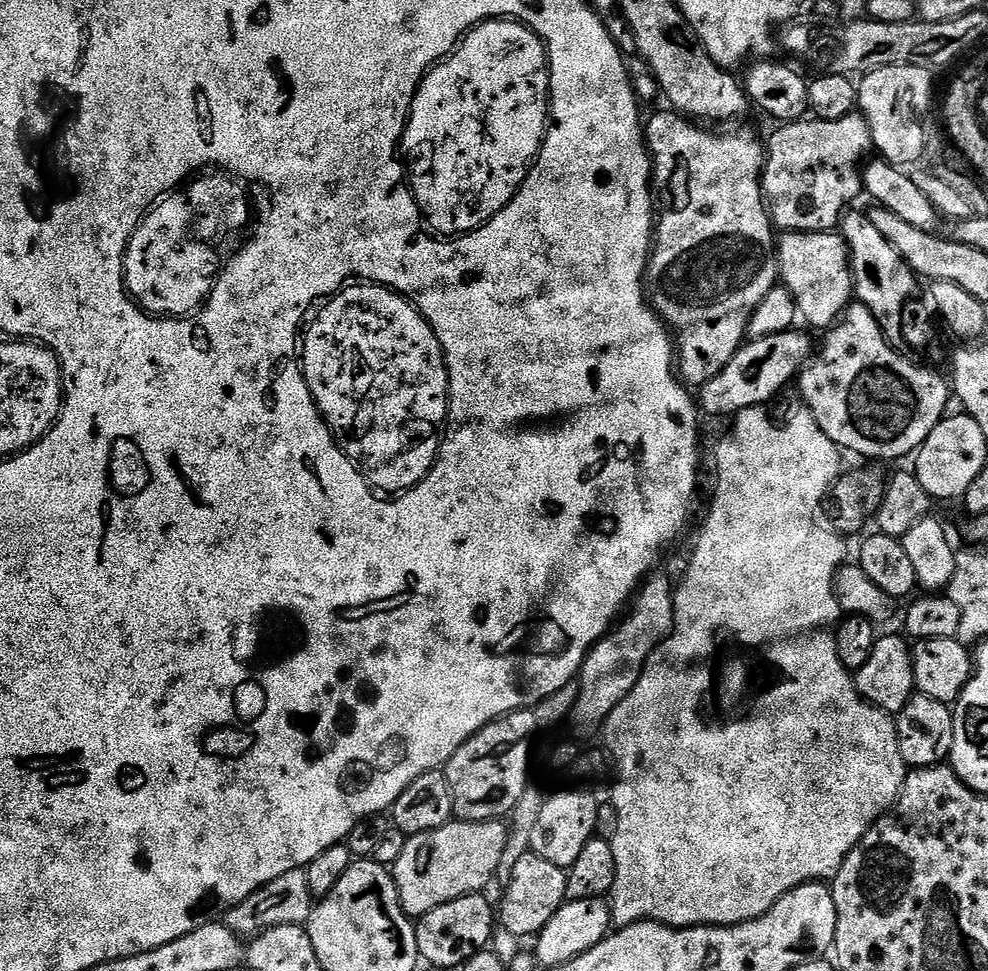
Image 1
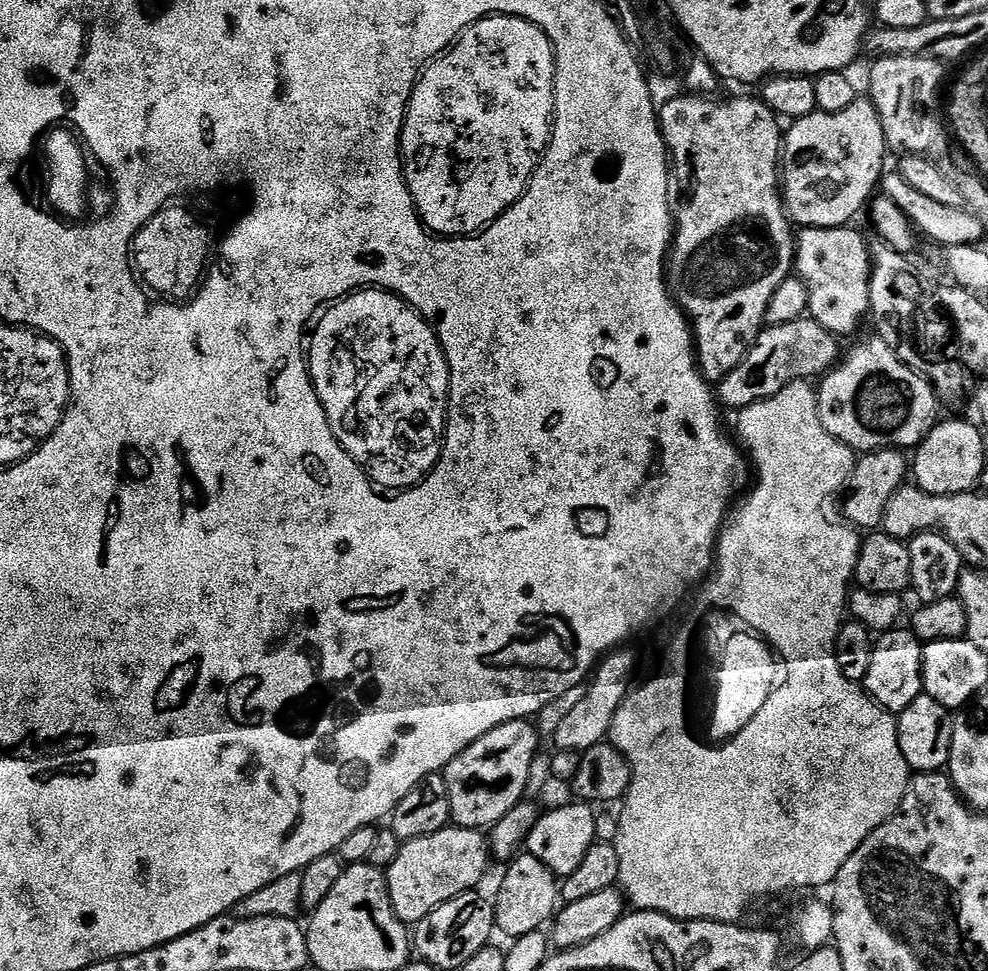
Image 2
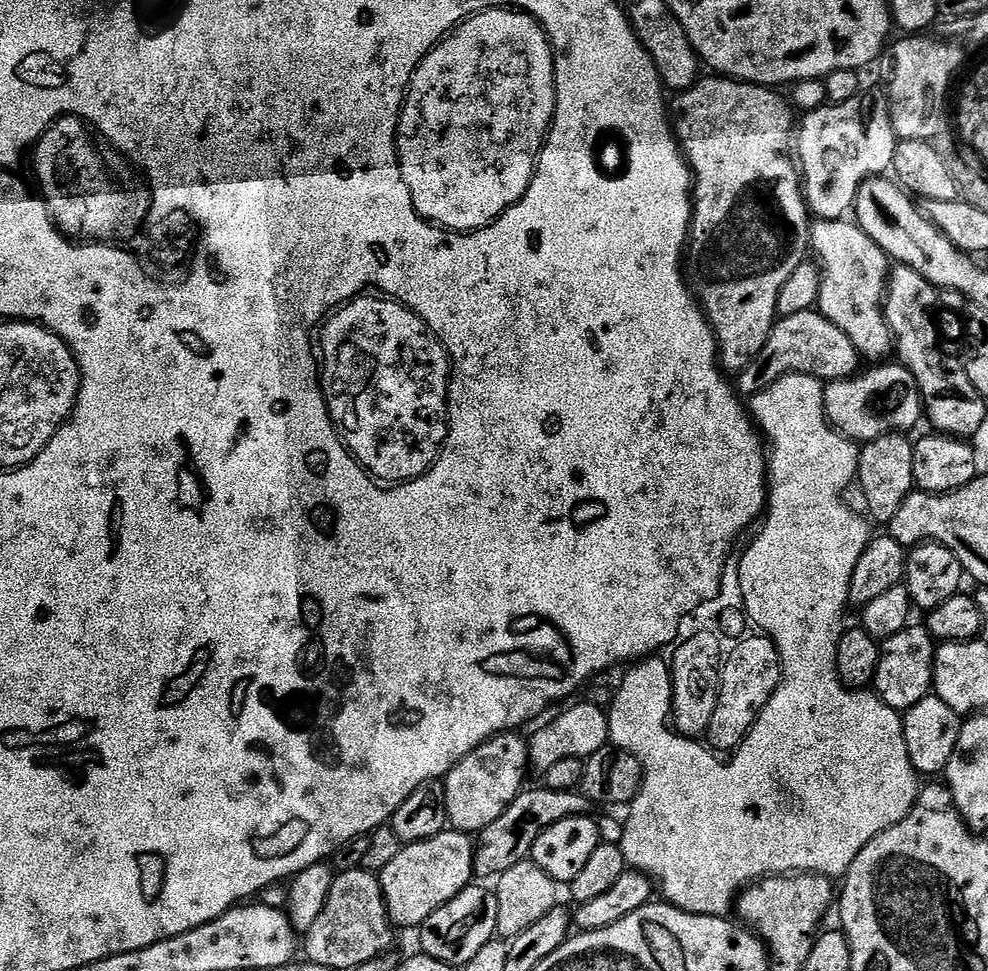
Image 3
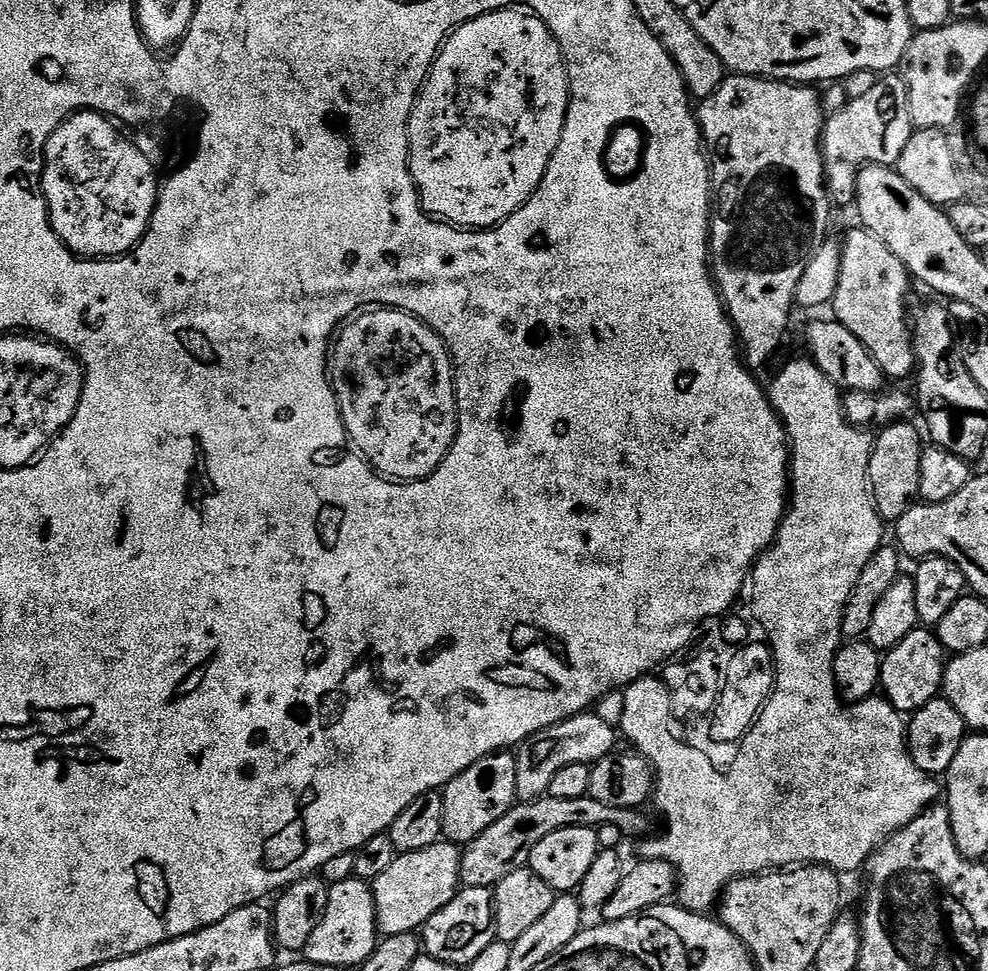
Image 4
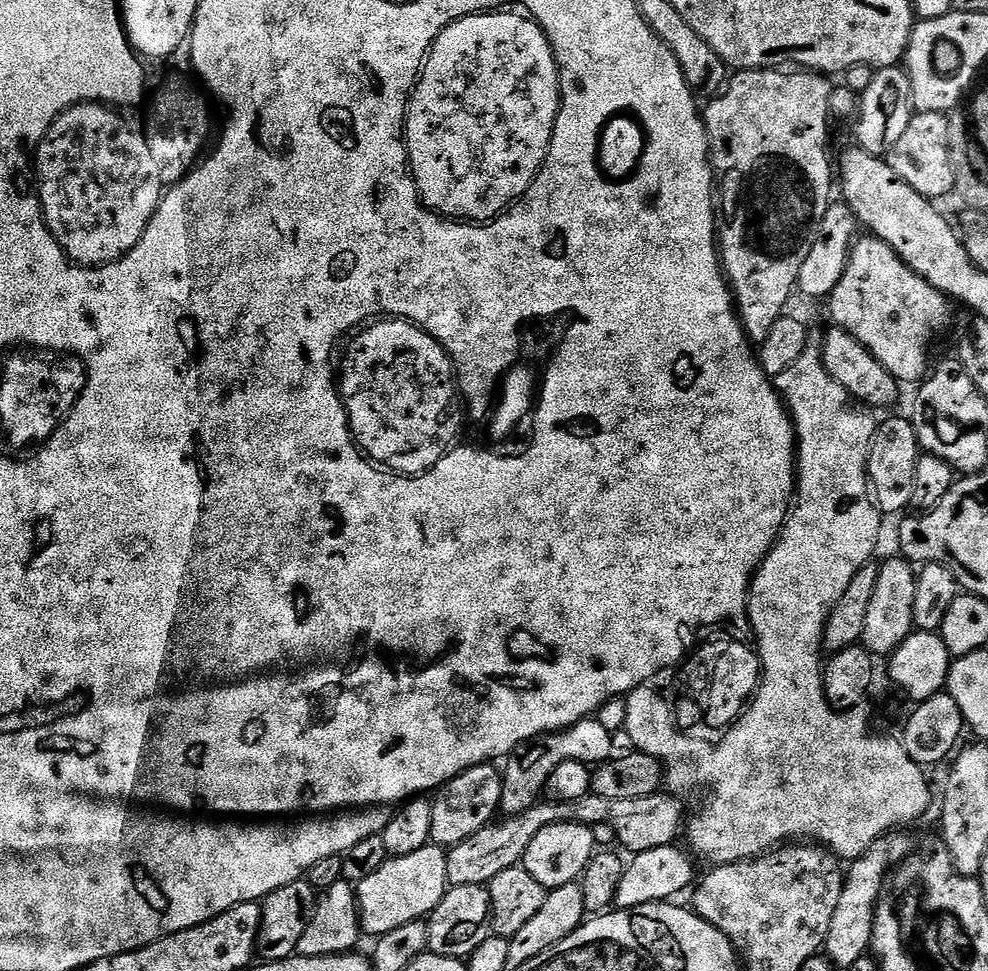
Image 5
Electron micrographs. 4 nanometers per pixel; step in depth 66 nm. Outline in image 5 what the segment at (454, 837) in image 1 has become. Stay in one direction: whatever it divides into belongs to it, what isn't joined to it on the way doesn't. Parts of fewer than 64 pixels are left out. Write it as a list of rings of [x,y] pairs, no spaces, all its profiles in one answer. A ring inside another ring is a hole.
[[[431,843],[414,854],[394,856],[361,884],[355,885],[356,905],[360,907],[360,927],[365,937],[379,938],[406,926],[406,922],[424,920],[442,902],[450,887],[446,874],[445,849]]]

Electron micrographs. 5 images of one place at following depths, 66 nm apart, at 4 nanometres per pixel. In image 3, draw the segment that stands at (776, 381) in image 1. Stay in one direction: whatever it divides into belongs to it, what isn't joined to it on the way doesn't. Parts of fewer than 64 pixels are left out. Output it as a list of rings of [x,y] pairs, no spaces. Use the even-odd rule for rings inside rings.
[[[809,310],[777,319],[766,346],[762,346],[758,355],[739,373],[738,392],[741,397],[751,398],[787,372],[805,372],[807,376],[831,382],[847,380],[861,368],[862,357],[854,342],[850,342],[850,338],[846,338],[846,334],[842,334],[842,330],[838,330],[838,326],[834,326],[819,310]]]

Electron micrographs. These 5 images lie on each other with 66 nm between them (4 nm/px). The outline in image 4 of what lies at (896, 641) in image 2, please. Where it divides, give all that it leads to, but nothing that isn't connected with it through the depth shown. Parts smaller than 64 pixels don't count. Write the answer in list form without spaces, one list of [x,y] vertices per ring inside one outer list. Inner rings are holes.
[[[924,626],[912,629],[902,642],[883,653],[880,662],[880,688],[883,699],[889,700],[901,714],[917,712],[926,702],[937,699],[942,692],[942,673],[946,653],[935,631]]]

